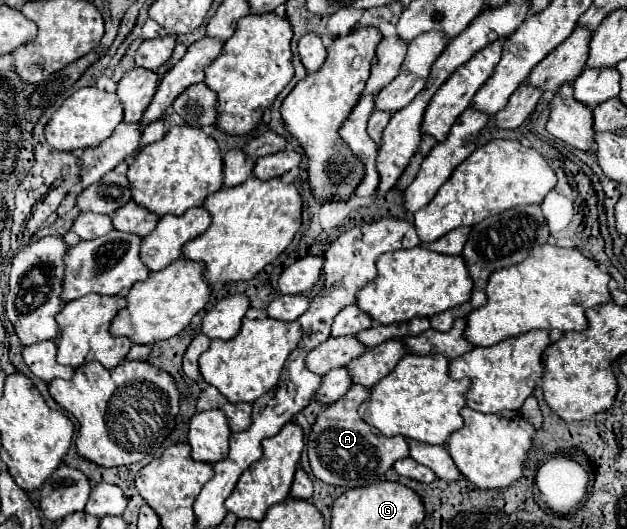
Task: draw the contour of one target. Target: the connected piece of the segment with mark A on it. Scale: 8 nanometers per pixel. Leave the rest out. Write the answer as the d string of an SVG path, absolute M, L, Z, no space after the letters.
M354 384L348 394L336 404L330 404L318 414L310 434L308 434L308 458L316 478L326 484L336 484L344 488L358 488L366 484L376 484L388 468L400 458L408 458L408 444L402 436L386 438L374 426L368 426L358 416L358 406L370 396L370 388Z

